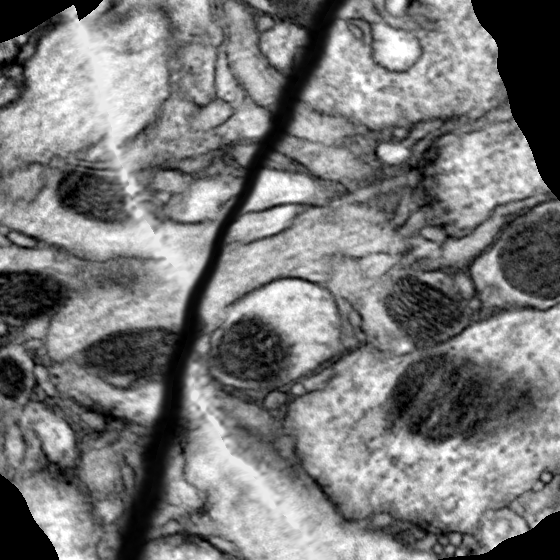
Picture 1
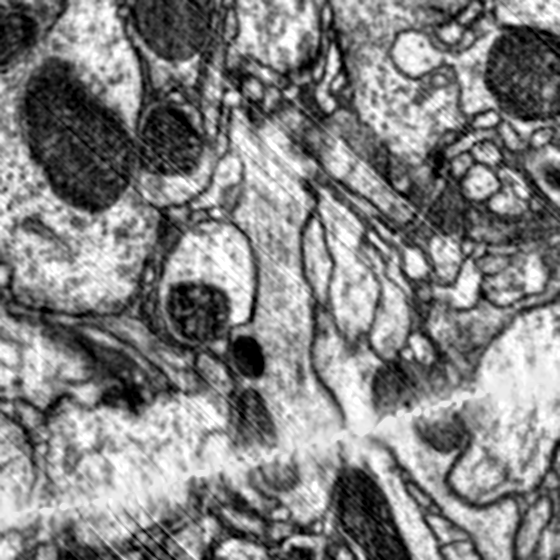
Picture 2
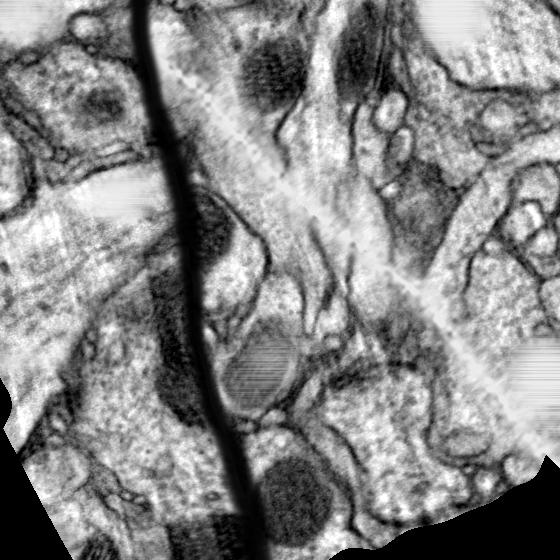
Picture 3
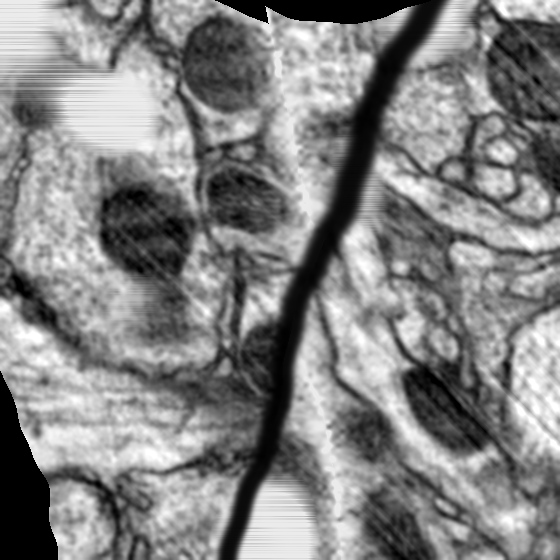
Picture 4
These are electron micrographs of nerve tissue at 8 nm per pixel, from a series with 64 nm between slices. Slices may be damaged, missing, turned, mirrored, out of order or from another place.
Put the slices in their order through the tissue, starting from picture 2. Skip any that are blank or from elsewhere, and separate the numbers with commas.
2, 1, 4, 3

